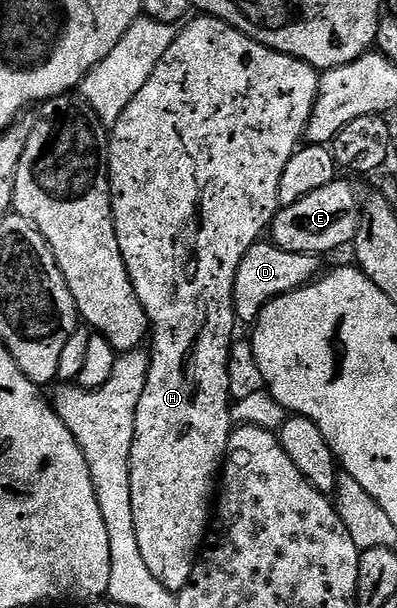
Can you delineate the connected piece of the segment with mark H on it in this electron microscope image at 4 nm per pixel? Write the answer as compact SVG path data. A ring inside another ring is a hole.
M198 16L191 26L183 25L178 31L176 40L168 52L164 52L164 60L156 64L156 72L148 76L148 84L136 92L136 100L124 108L120 120L112 128L110 138L110 214L114 218L116 240L120 244L120 256L124 256L124 264L128 268L128 276L136 288L136 296L150 322L154 350L149 351L150 367L144 384L144 392L140 396L140 404L136 404L136 424L134 439L130 453L130 487L132 488L132 520L136 520L136 544L140 544L140 552L144 556L144 564L148 564L148 572L164 584L164 588L172 591L183 590L190 582L194 571L194 563L204 546L208 527L212 522L212 503L216 498L216 483L227 455L228 440L232 423L230 420L230 345L233 344L236 315L234 313L234 285L236 272L240 268L240 260L267 233L268 227L278 215L278 189L280 176L284 176L284 168L288 168L288 160L300 148L306 133L306 126L314 111L318 99L319 71L298 58L276 52L256 40L252 40L244 32L232 28L219 18Z

